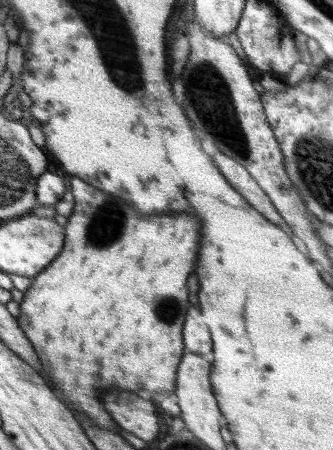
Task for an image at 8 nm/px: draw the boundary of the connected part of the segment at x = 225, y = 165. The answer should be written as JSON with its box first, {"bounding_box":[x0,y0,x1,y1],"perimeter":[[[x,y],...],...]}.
{"bounding_box":[212,151,294,238],"perimeter":[[[216,151],[212,156],[220,174],[226,178],[226,182],[232,185],[232,188],[264,218],[273,222],[278,228],[281,228],[290,238],[294,233],[290,230],[290,225],[286,224],[278,210],[272,205],[270,198],[264,193],[264,190],[254,181],[249,172],[238,164],[233,158]]]}

